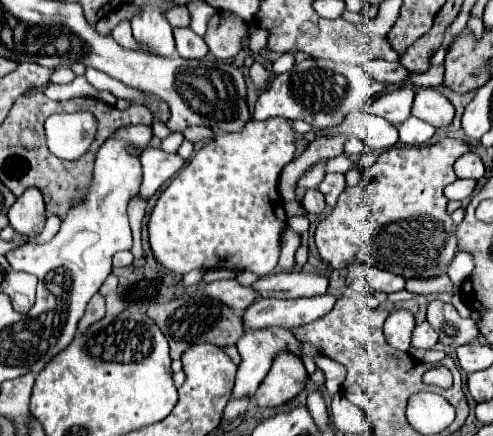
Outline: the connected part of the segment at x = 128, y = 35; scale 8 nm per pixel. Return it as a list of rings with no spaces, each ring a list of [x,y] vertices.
[[[122,21],[120,25],[116,25],[116,29],[112,31],[112,37],[118,45],[122,45],[124,49],[140,49],[132,37],[132,31],[130,31],[130,21]]]

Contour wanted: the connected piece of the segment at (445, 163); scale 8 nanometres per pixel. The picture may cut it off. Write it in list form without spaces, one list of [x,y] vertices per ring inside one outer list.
[[[444,137],[442,141],[434,143],[434,145],[426,145],[426,147],[392,147],[384,153],[378,155],[378,161],[362,172],[360,185],[358,187],[346,187],[344,193],[338,197],[338,203],[336,207],[318,223],[316,227],[316,233],[314,233],[314,239],[316,239],[316,247],[318,247],[318,253],[320,257],[332,265],[334,269],[344,269],[348,267],[350,263],[368,263],[368,265],[374,265],[378,269],[384,269],[384,271],[390,271],[390,273],[396,273],[396,275],[402,275],[404,279],[430,279],[430,277],[440,277],[440,275],[446,275],[452,259],[456,257],[458,253],[458,237],[456,237],[456,231],[452,227],[452,217],[448,213],[448,197],[444,195],[444,187],[450,185],[452,181],[456,181],[456,173],[454,173],[454,163],[458,157],[462,157],[464,153],[468,153],[472,149],[472,145],[464,139],[456,139],[456,137]]]

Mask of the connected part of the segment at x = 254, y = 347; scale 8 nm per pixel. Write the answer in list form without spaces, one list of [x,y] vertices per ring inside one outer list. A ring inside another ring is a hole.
[[[262,329],[256,333],[246,333],[236,343],[242,363],[238,365],[232,399],[254,397],[272,365],[274,355],[282,349],[298,353],[296,343],[298,341],[294,339],[294,335],[286,329]]]

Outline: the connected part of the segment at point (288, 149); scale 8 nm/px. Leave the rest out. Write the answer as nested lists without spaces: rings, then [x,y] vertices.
[[[252,119],[240,133],[214,137],[214,141],[194,153],[190,163],[162,191],[150,213],[148,241],[154,259],[176,275],[184,275],[196,269],[234,269],[252,271],[258,277],[270,275],[278,265],[282,235],[288,227],[288,215],[278,193],[278,179],[282,167],[296,157],[296,135],[298,133],[292,129],[290,119]]]

